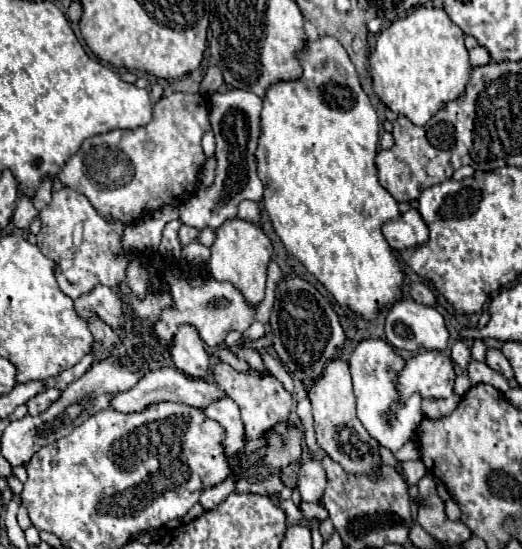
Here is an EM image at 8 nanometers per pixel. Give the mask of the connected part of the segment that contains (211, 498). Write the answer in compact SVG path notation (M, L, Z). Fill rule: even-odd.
M228 476L222 484L218 484L218 486L210 488L210 490L206 490L206 492L202 494L202 498L200 498L200 506L202 506L206 512L218 508L218 506L220 506L220 504L234 492L234 486L236 486L236 480Z

